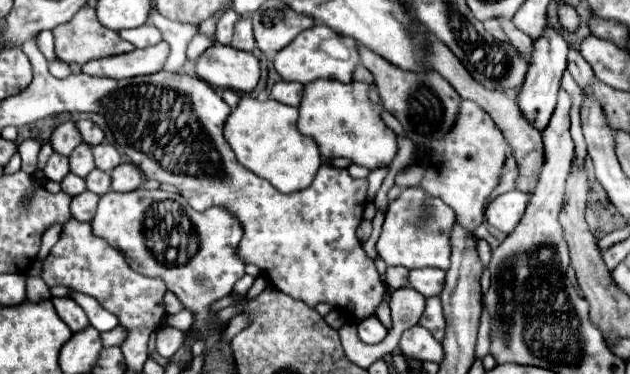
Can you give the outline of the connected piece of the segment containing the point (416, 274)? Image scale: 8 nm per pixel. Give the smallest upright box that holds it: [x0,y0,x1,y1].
[408,267,446,297]

